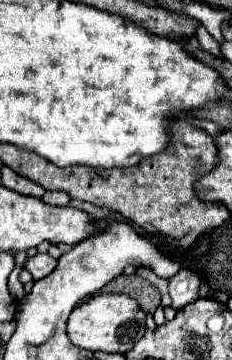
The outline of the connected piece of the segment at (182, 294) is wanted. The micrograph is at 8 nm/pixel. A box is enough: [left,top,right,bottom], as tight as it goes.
[169,271,201,309]

